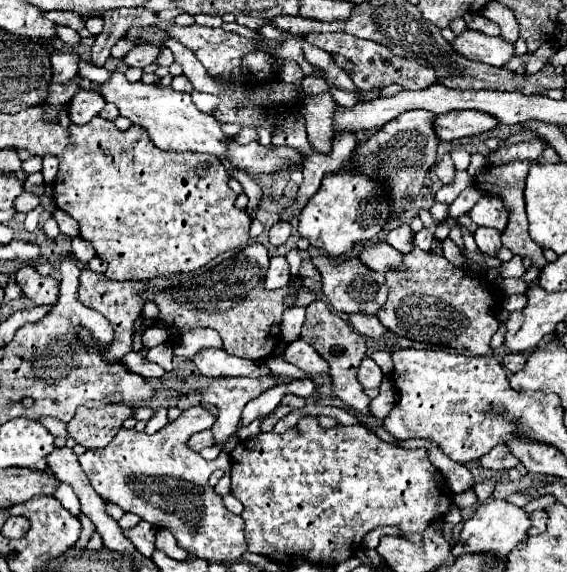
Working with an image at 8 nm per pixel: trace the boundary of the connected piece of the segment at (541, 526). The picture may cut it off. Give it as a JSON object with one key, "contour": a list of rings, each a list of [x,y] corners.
{"contour":[[[538,509],[534,511],[532,515],[532,527],[528,529],[528,535],[536,535],[536,533],[542,533],[546,529],[546,523],[548,523],[548,513],[544,509]]]}

